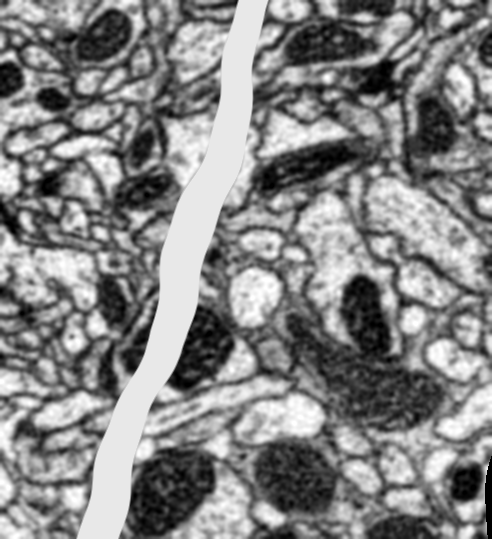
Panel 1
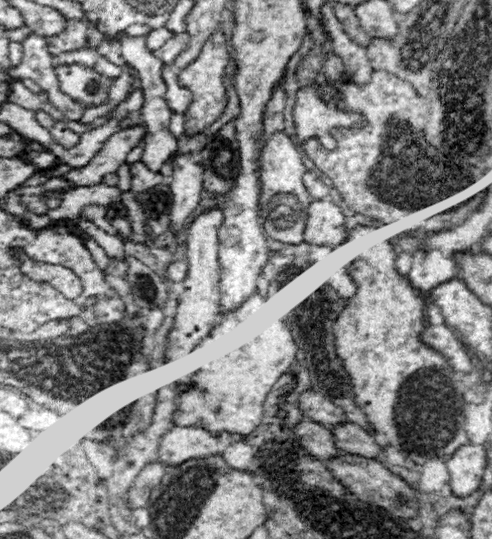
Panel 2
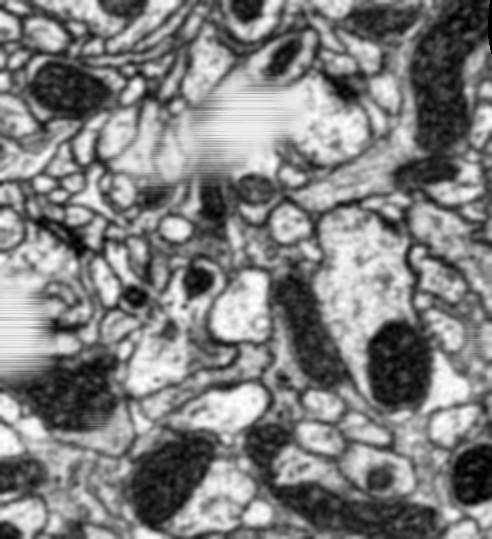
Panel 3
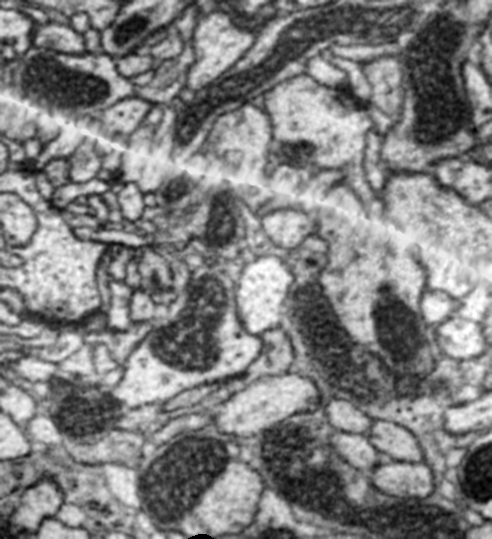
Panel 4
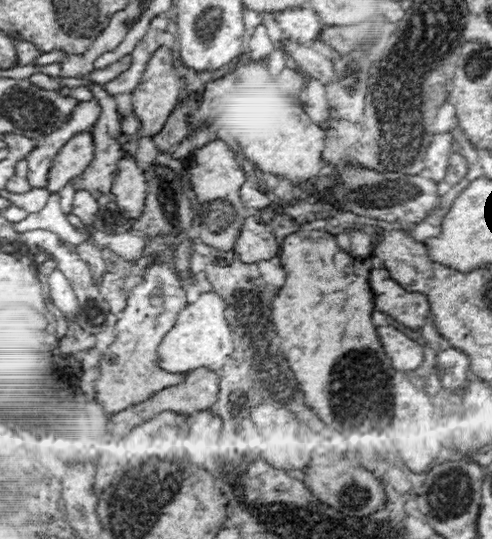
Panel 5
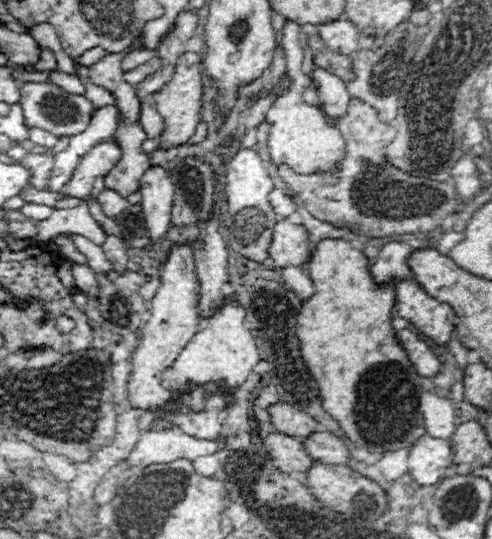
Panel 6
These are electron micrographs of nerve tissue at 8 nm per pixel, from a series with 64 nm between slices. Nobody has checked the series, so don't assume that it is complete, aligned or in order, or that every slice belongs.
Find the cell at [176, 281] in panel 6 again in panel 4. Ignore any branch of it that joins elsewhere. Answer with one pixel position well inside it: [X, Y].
[201, 341]

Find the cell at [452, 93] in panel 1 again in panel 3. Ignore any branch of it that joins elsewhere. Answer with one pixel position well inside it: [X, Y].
[485, 121]

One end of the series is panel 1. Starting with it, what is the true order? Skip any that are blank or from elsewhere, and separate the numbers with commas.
1, 4, 3, 5, 6, 2

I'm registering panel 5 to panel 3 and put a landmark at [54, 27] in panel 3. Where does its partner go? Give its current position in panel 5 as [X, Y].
[14, 47]

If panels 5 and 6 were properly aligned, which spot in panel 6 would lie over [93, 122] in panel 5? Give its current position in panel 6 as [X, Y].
[124, 124]

